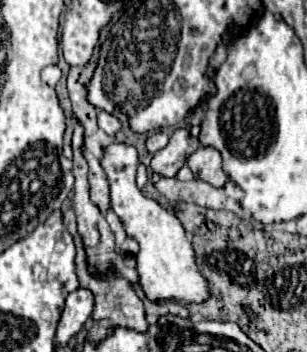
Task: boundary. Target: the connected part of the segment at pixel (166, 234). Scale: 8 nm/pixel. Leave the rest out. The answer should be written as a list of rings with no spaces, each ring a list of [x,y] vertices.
[[[112,142],[102,150],[100,160],[108,182],[110,182],[110,198],[112,210],[122,220],[126,234],[140,244],[138,252],[138,274],[140,284],[150,300],[174,300],[180,304],[186,302],[204,302],[208,298],[208,284],[204,284],[204,276],[194,262],[192,244],[174,214],[158,206],[158,202],[146,198],[136,186],[136,166],[138,152],[130,144]]]

